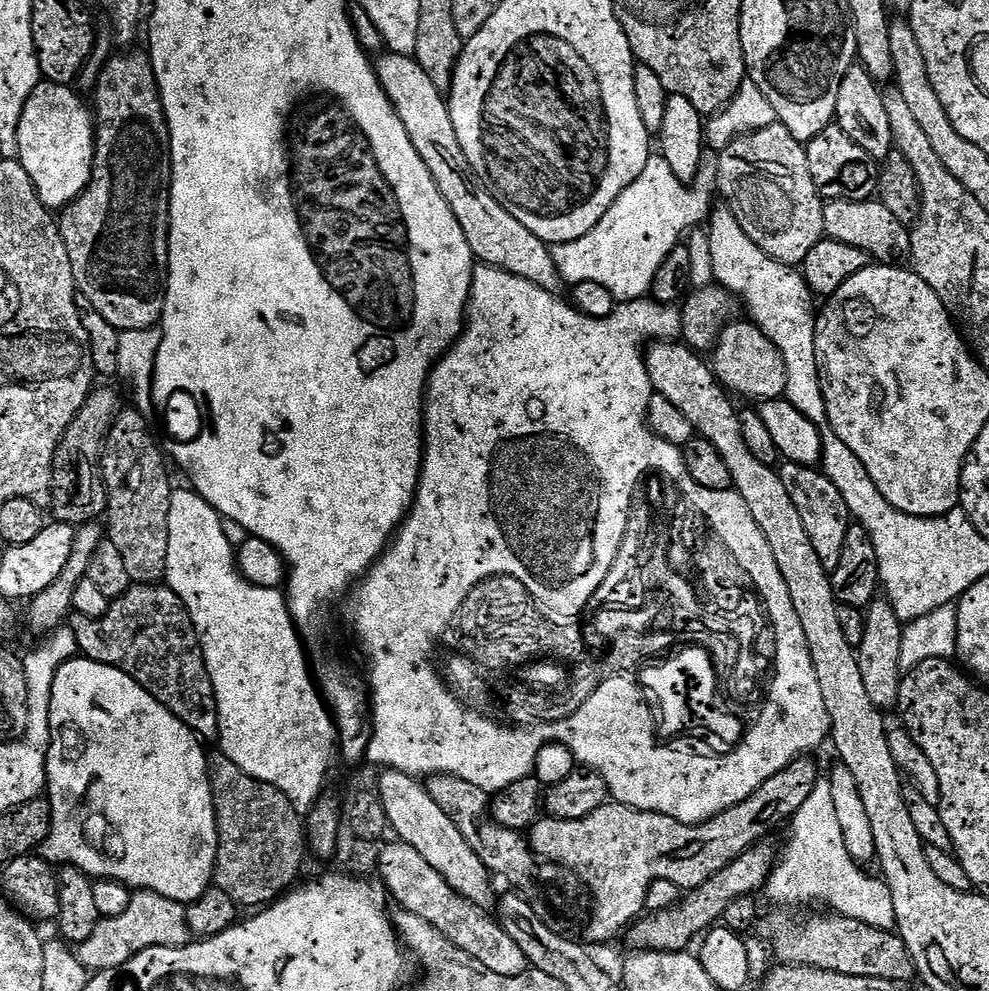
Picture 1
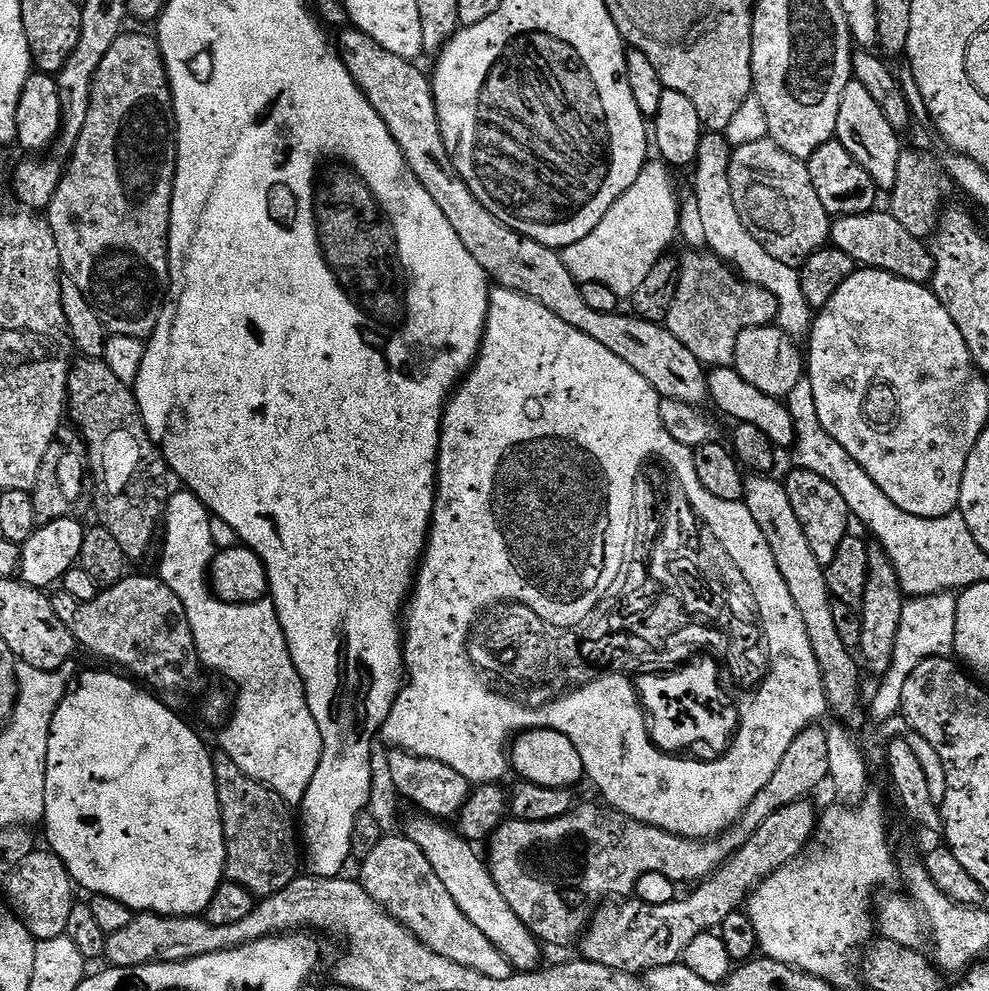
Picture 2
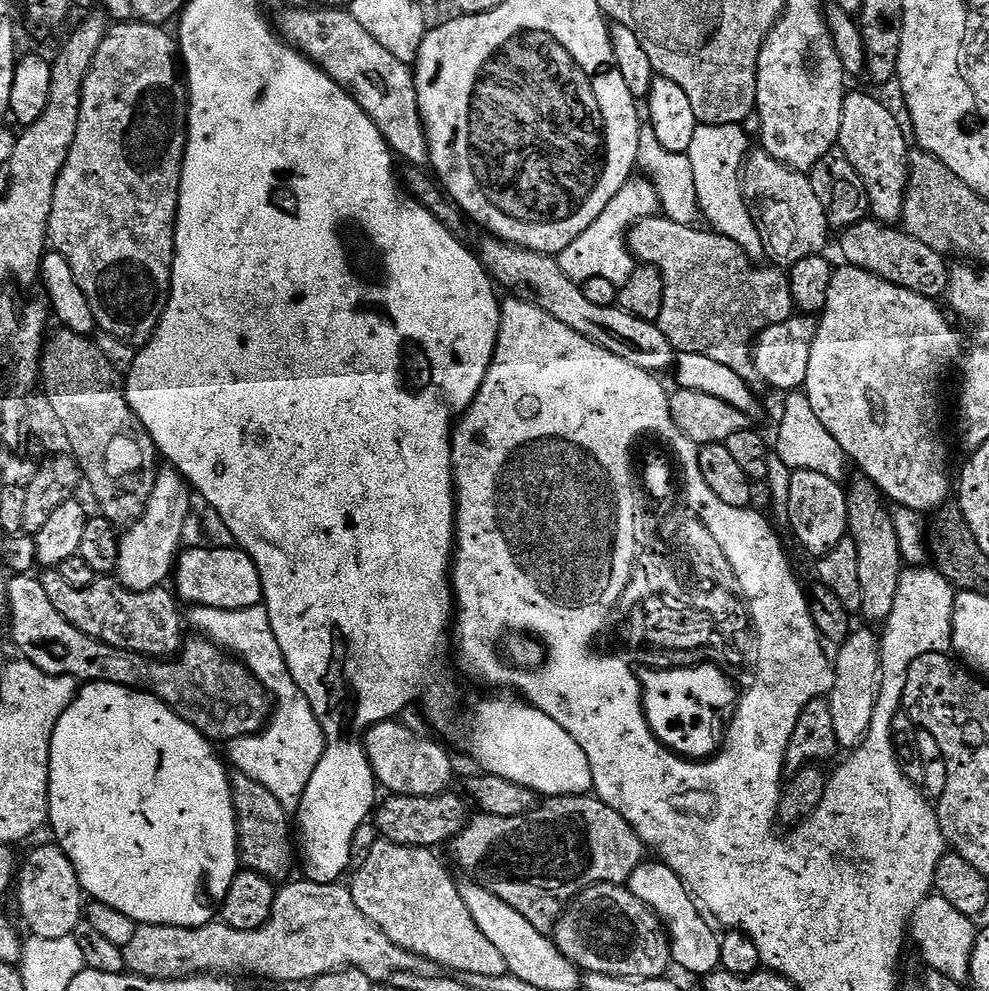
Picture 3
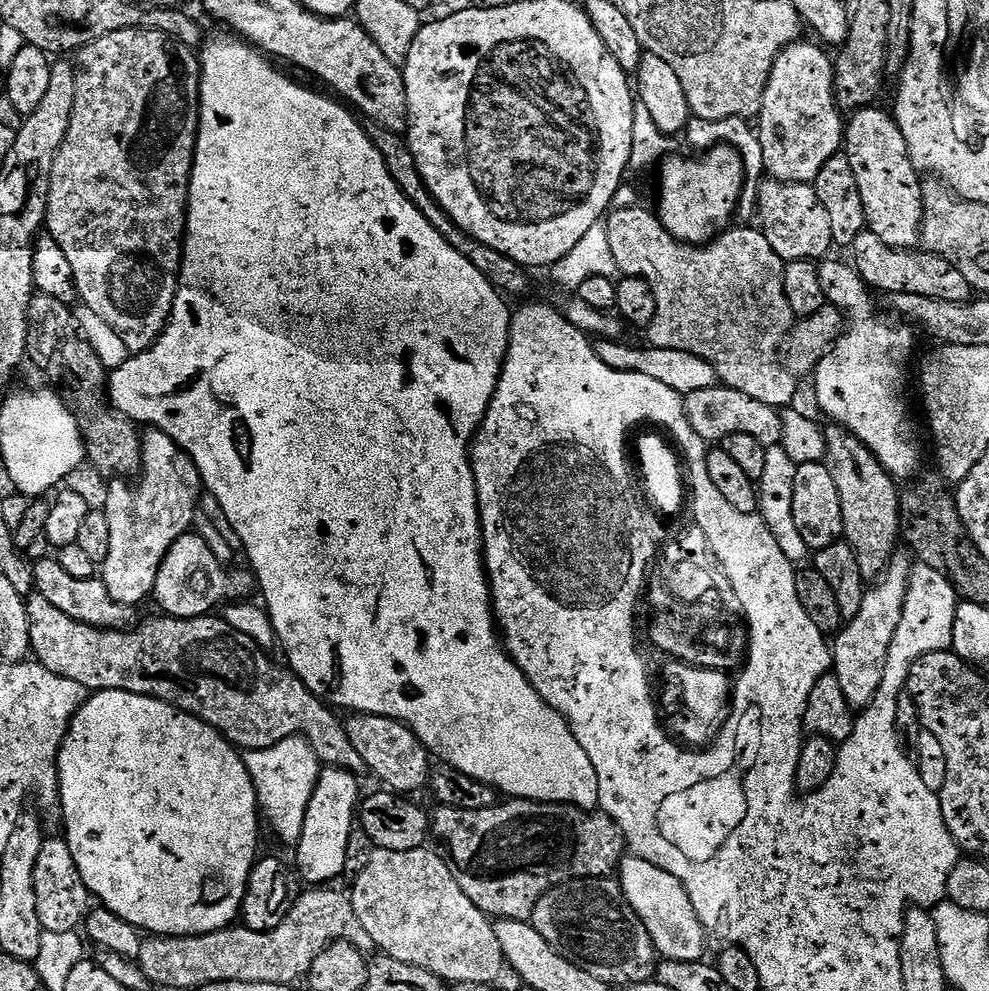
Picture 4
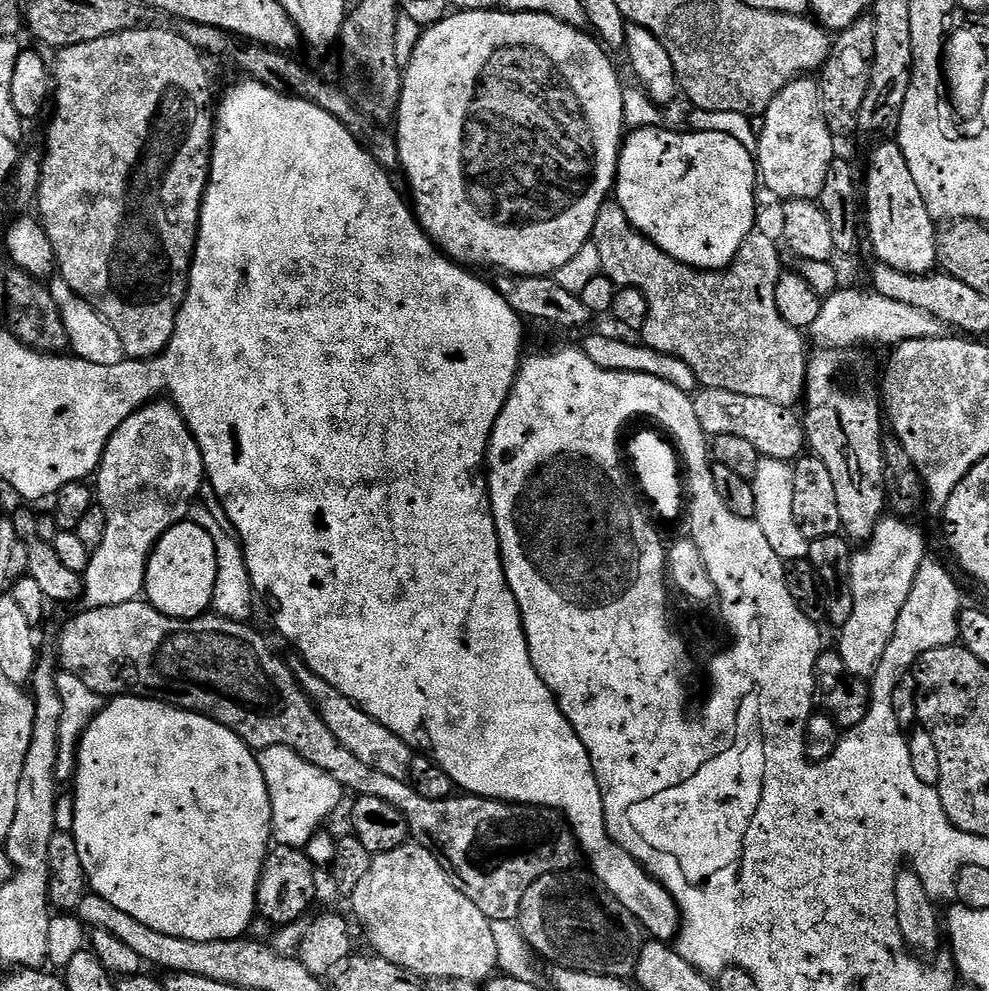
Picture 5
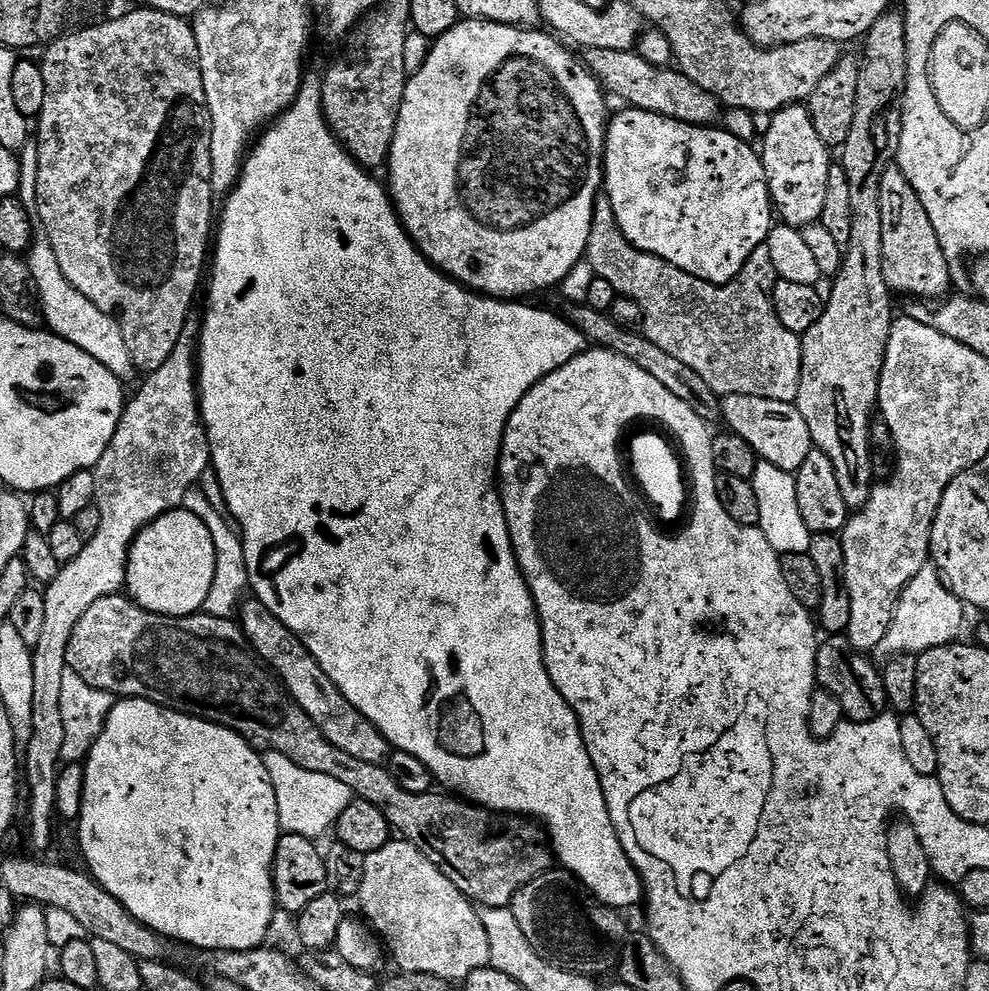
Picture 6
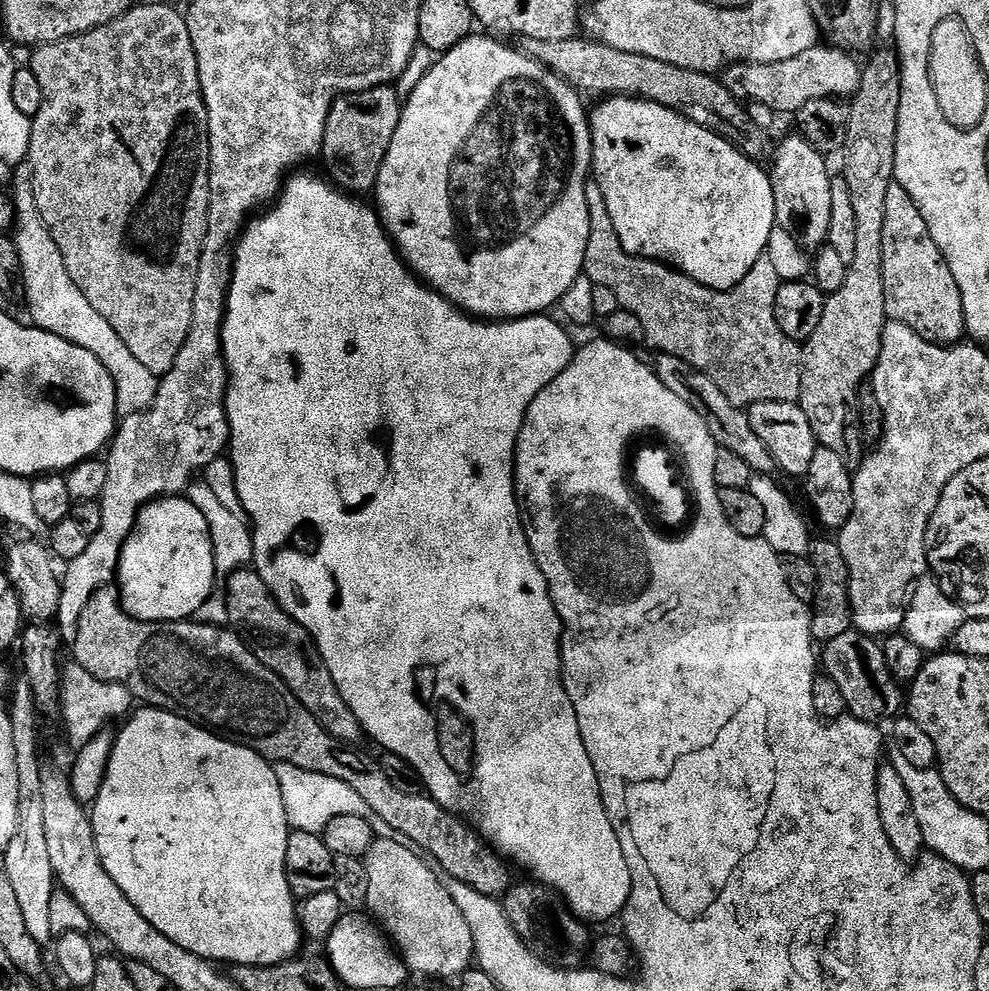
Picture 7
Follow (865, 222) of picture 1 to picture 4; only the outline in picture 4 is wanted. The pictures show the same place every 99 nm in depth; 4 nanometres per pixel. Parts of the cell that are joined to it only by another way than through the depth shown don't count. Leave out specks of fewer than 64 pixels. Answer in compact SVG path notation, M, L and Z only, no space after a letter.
M866 230L858 234L858 238L854 238L850 255L857 274L869 289L877 293L889 292L889 297L892 298L921 296L954 304L967 304L973 299L970 282L966 282L966 278L962 278L962 274L958 274L958 270L954 270L954 266L950 266L946 258L938 258L933 252L891 248L886 246L886 242L882 242L882 238L878 238L878 234Z

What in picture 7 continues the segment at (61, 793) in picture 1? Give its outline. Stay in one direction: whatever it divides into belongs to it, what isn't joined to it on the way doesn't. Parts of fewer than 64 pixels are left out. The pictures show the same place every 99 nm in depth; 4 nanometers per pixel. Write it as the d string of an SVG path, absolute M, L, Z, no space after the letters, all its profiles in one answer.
M147 706L139 710L133 711L123 721L124 729L120 733L115 733L102 790L98 790L98 798L90 805L94 842L98 846L98 854L102 858L106 874L110 874L114 882L118 882L118 890L122 890L122 894L126 894L126 898L130 898L130 902L138 906L138 914L142 914L142 918L146 918L146 922L150 922L154 930L166 934L170 942L178 942L182 950L190 950L190 954L198 954L203 960L228 964L227 966L270 966L293 959L301 951L302 933L298 901L290 890L286 874L286 842L290 829L286 806L282 806L282 786L278 786L275 767L253 748L237 744L231 738L225 738L172 712Z

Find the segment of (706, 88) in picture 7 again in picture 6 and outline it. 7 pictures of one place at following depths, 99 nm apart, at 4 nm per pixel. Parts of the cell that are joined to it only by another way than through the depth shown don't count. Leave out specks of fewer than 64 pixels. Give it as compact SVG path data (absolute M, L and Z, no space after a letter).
M587 49L583 53L582 63L592 73L601 88L609 97L617 96L621 105L662 114L678 122L697 126L712 126L722 113L722 105L715 96L710 95L698 82L690 82L686 74L675 67L656 67L644 60L636 50L619 52L618 50Z

